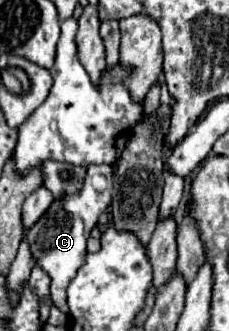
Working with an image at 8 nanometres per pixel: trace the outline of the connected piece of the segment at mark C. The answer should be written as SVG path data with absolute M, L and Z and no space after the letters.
M89 166L81 194L77 194L77 198L53 202L51 208L25 234L25 240L33 254L33 262L43 272L47 272L47 276L51 278L51 296L53 296L55 306L63 314L69 312L67 286L69 286L73 274L77 274L79 266L85 264L87 238L89 238L91 228L95 226L99 214L107 210L111 196L113 196L113 168L111 166Z

